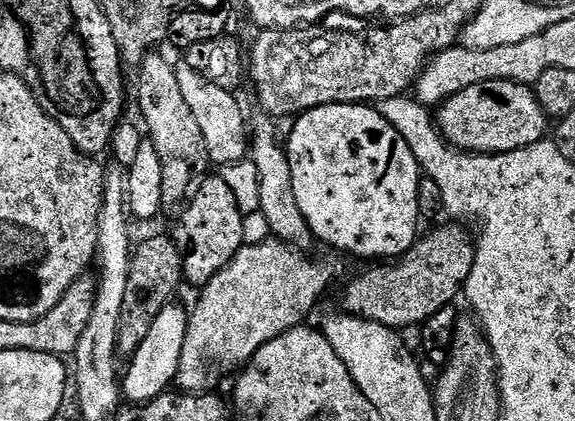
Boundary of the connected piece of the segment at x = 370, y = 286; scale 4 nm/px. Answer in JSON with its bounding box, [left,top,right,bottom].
[342,222,476,330]

